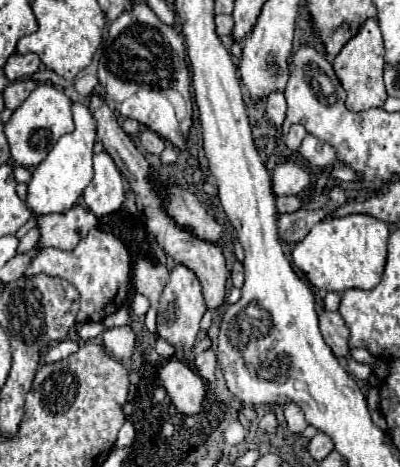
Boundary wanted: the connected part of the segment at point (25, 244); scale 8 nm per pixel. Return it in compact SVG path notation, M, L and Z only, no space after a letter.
M31 228L31 230L21 238L21 242L19 242L19 254L21 254L21 252L27 252L29 248L33 248L33 246L39 242L39 236L41 236L39 228Z

